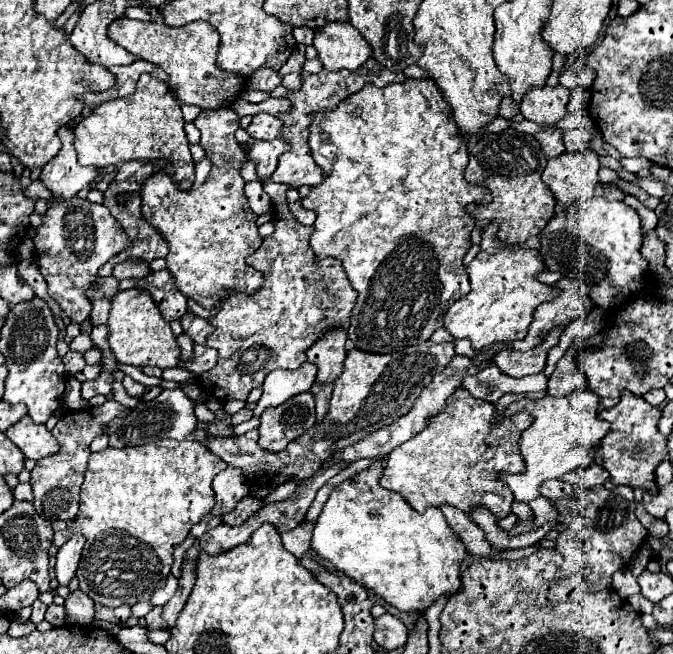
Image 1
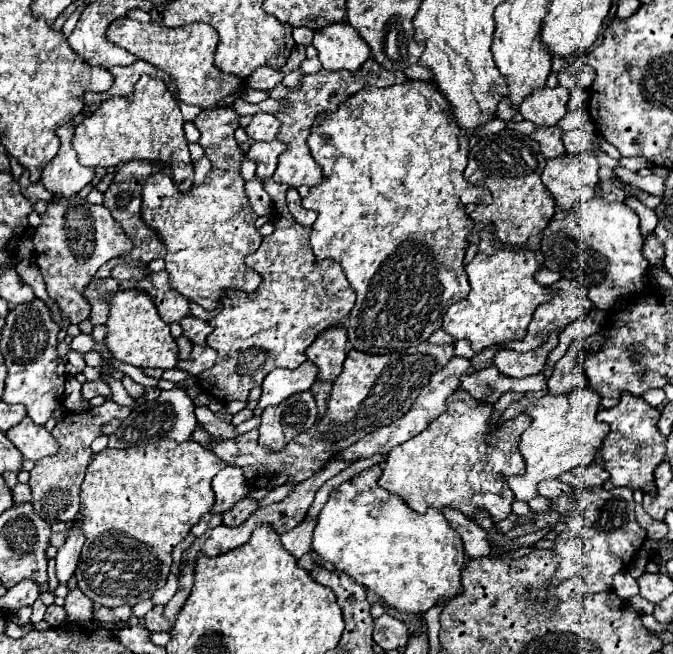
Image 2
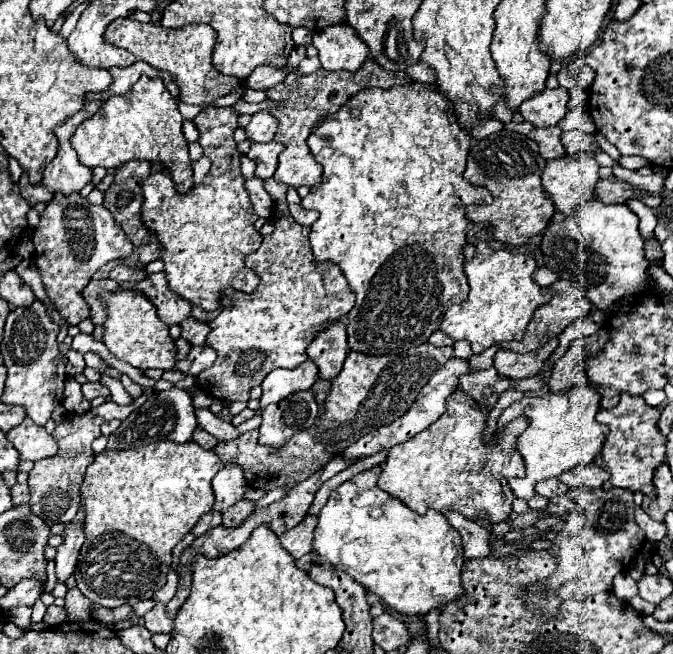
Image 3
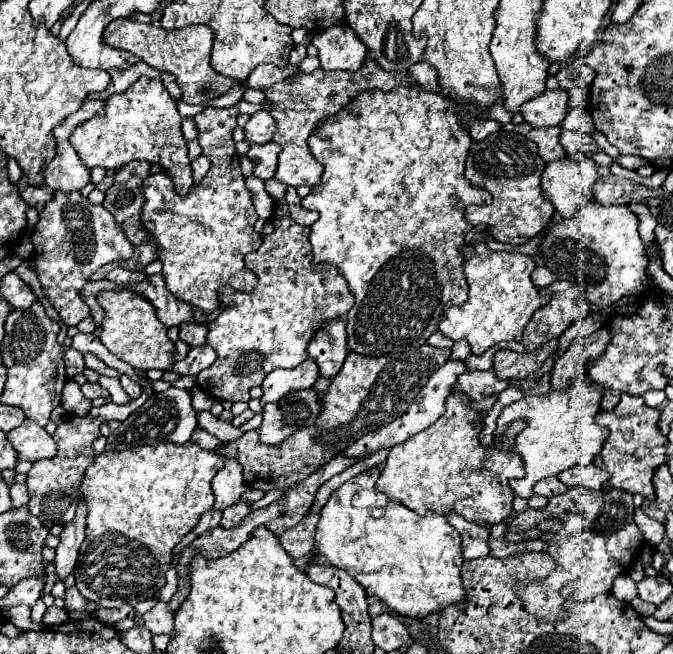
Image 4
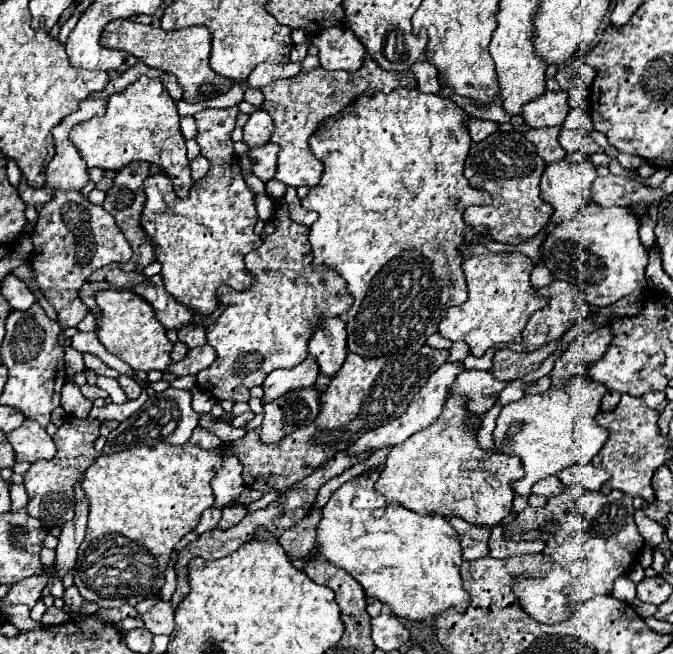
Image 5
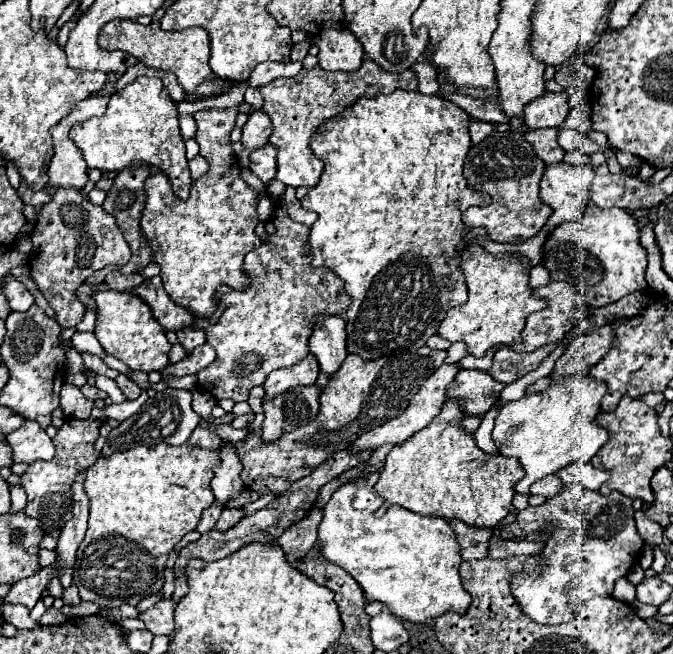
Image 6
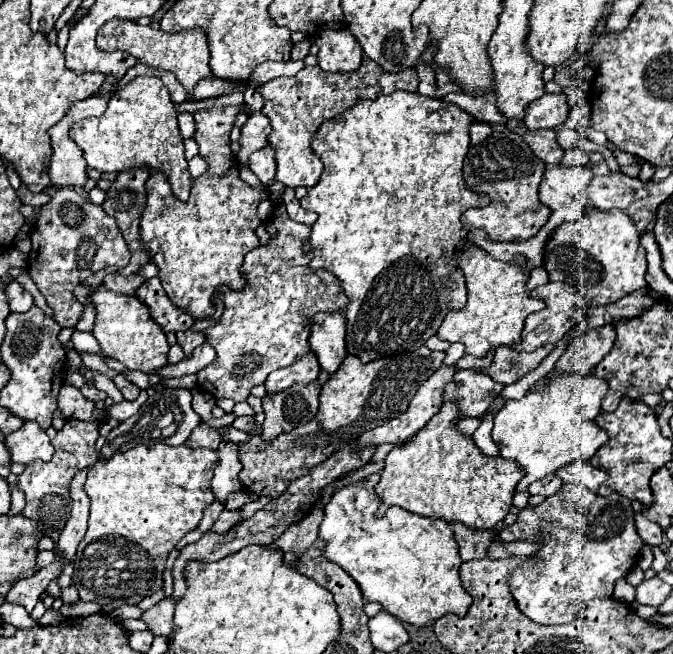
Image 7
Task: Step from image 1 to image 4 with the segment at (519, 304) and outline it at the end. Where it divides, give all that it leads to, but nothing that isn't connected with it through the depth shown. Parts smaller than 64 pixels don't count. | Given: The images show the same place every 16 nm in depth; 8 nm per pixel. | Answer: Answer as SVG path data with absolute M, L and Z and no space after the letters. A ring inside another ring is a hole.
M478 232L478 242L474 244L474 256L464 262L466 280L470 286L468 300L462 306L452 306L444 314L444 320L440 322L440 332L452 340L466 340L472 348L472 354L482 354L486 348L496 346L500 342L522 340L524 328L530 322L532 314L548 304L552 298L550 294L544 294L534 282L532 272L536 268L536 262L528 254L520 252L494 252L486 246L486 240L490 238L490 232Z

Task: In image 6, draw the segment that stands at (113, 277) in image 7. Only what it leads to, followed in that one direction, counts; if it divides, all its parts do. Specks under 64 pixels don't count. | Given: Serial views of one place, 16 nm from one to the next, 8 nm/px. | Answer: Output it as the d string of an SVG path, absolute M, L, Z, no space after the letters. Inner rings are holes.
M118 268L108 272L106 280L104 280L112 290L118 290L118 292L132 292L134 286L138 286L140 282L144 282L144 276L140 272L132 272L132 274L122 274Z

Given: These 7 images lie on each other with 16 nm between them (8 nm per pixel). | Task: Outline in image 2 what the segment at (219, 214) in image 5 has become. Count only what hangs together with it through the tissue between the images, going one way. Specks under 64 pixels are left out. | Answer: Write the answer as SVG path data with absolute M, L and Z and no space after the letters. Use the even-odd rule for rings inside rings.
M230 106L208 108L196 116L194 124L200 130L200 146L212 162L210 174L202 186L188 192L178 192L172 178L164 172L152 174L142 188L142 216L158 230L168 246L164 260L172 286L188 300L211 311L228 288L246 294L258 290L262 278L256 270L246 266L244 258L258 250L262 236L254 226L256 214L248 204L244 180L240 176L240 166L246 154L234 140L238 114Z

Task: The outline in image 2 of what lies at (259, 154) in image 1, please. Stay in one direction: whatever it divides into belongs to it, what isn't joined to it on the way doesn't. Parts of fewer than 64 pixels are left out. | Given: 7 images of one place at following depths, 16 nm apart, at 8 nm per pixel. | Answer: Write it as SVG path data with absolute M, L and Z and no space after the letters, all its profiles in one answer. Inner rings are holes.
M282 140L272 142L254 142L248 150L248 158L256 162L256 176L258 178L270 178L278 166L278 156L288 150L288 146Z

